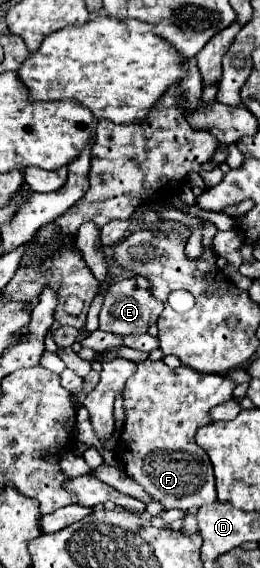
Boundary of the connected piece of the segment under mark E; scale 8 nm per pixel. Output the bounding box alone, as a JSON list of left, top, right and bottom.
[99,279,163,335]

